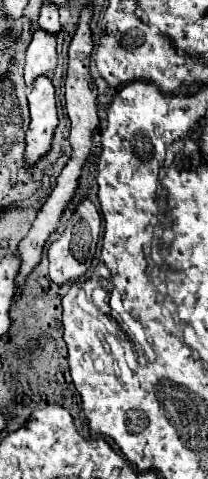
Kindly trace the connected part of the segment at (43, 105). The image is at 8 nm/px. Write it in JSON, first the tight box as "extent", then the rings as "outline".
{"extent":[27,75,59,163],"outline":[[[41,75],[33,83],[33,91],[27,95],[31,125],[27,131],[27,161],[33,163],[43,157],[53,141],[53,131],[59,123],[55,109],[55,89],[47,75]]]}

